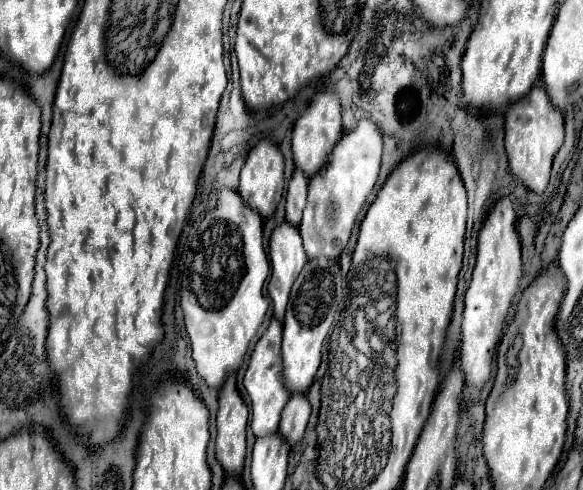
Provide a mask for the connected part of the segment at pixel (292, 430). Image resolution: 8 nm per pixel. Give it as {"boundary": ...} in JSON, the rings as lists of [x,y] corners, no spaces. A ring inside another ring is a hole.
{"boundary":[[[293,393],[291,399],[287,401],[285,409],[283,409],[283,417],[281,417],[281,423],[279,423],[279,435],[289,445],[299,443],[301,437],[303,437],[303,433],[305,433],[309,415],[311,415],[309,401],[303,395]]]}

